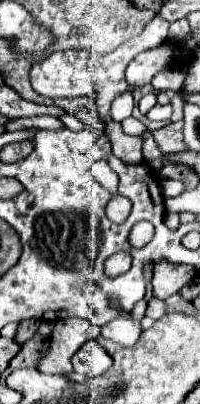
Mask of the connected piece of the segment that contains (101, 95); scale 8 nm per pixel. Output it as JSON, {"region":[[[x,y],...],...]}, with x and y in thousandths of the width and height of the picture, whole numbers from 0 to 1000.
{"region":[[[770,40],[730,69],[710,74],[710,84],[670,89],[670,99],[640,99],[630,109],[590,114],[570,129],[530,134],[530,139],[490,139],[490,134],[450,134],[430,124],[350,124],[350,129],[270,129],[230,144],[210,144],[200,153],[180,153],[150,173],[150,193],[160,193],[160,218],[240,243],[360,243],[360,238],[440,238],[480,248],[500,292],[520,302],[550,302],[550,257],[570,252],[570,243],[610,228],[640,223],[640,203],[620,193],[620,173],[630,158],[710,124],[750,124],[800,114],[830,94],[840,94],[840,64],[850,54],[830,54],[810,40]]]}

